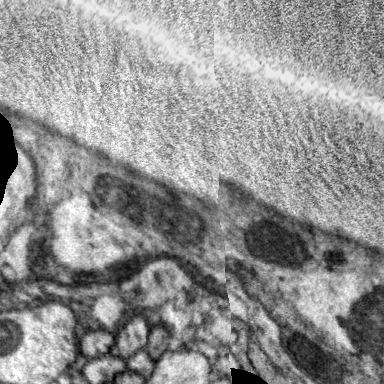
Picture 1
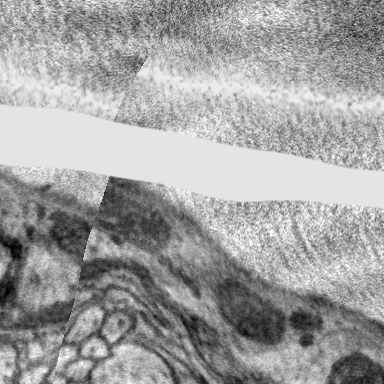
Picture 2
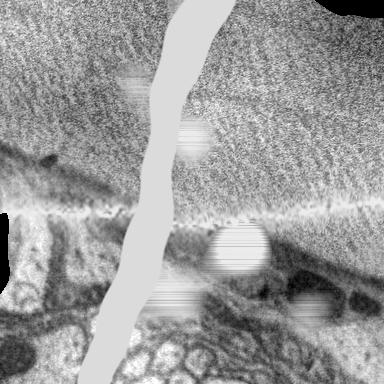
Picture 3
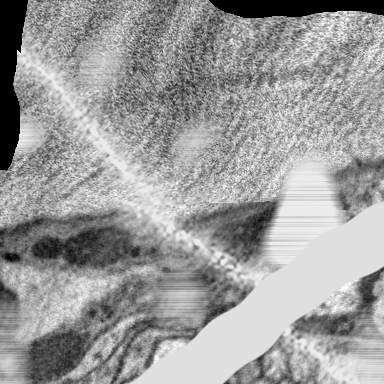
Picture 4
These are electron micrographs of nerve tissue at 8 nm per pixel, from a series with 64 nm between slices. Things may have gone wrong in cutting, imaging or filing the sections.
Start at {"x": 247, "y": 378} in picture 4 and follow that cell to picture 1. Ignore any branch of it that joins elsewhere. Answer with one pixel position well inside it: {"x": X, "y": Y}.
{"x": 159, "y": 339}

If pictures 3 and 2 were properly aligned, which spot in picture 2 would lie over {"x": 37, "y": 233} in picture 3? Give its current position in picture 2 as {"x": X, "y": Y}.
{"x": 1, "y": 252}

